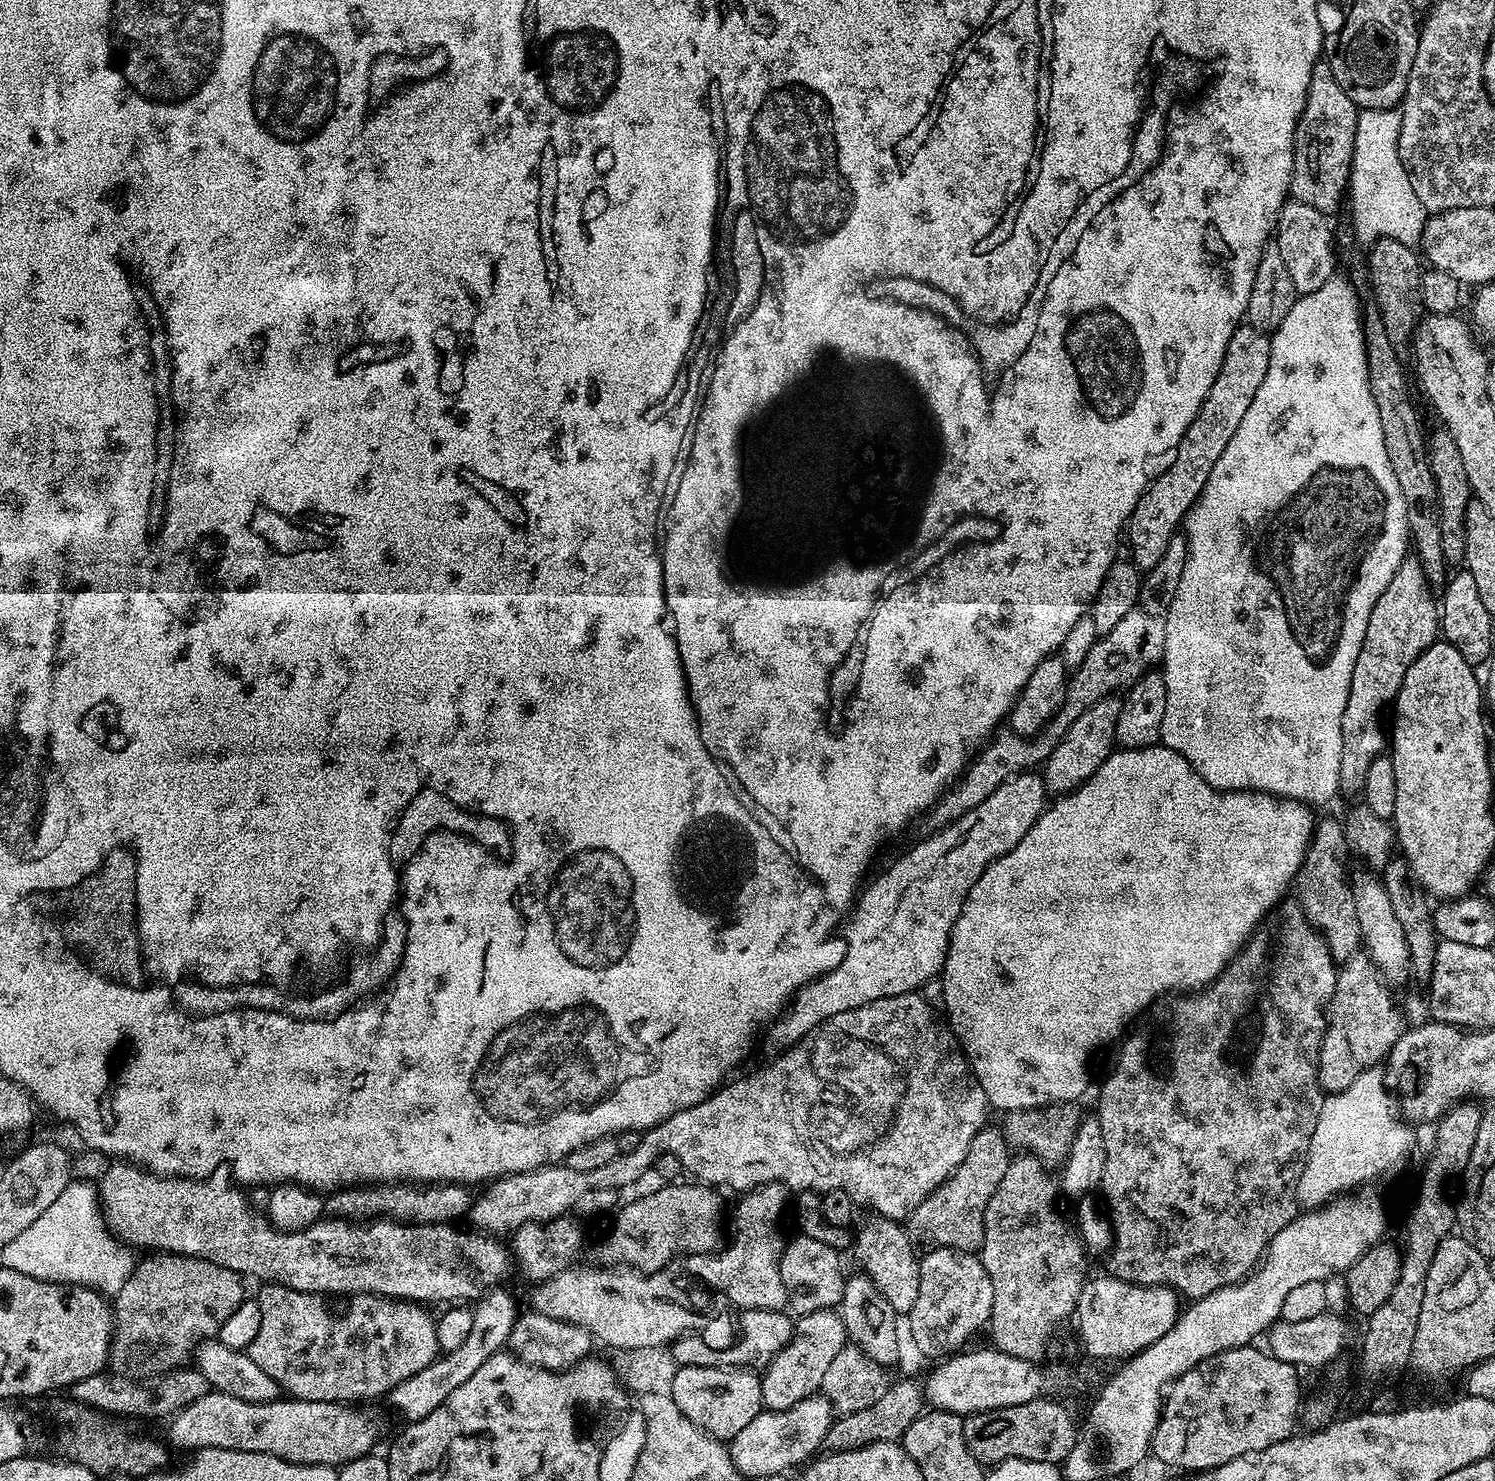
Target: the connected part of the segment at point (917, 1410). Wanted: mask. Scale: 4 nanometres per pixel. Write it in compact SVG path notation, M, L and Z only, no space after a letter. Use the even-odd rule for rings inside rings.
M919 1379L900 1380L897 1384L895 1381L888 1392L882 1394L878 1402L866 1406L866 1410L854 1410L837 1415L832 1421L830 1430L826 1430L823 1447L828 1452L841 1452L870 1446L874 1442L899 1441L906 1434L910 1422L917 1420L925 1408L924 1390Z

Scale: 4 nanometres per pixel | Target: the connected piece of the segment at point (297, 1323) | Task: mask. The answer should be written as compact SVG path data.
M268 1284L265 1287L265 1292L258 1296L260 1301L260 1309L262 1310L262 1326L258 1326L258 1334L254 1337L254 1342L250 1342L250 1346L246 1350L248 1356L253 1360L255 1365L260 1366L263 1371L266 1372L276 1382L279 1384L281 1389L286 1390L288 1388L287 1395L289 1397L295 1398L297 1400L309 1400L310 1402L330 1402L331 1404L343 1404L345 1406L351 1405L353 1402L360 1402L356 1400L376 1400L379 1396L387 1397L392 1391L397 1388L402 1382L406 1382L410 1378L414 1378L414 1374L418 1374L422 1370L426 1370L426 1366L430 1366L435 1360L441 1355L440 1347L438 1346L438 1334L436 1333L436 1322L433 1313L428 1313L427 1307L421 1306L416 1302L409 1302L407 1300L397 1300L395 1298L389 1298L387 1296L369 1296L367 1294L356 1294L351 1297L350 1303L352 1303L352 1312L331 1312L328 1309L328 1304L323 1295L314 1292L303 1292L302 1290L294 1290L293 1288L287 1288L281 1284Z

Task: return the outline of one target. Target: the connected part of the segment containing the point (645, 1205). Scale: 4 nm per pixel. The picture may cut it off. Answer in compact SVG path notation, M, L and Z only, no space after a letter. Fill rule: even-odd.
M672 1182L660 1186L662 1188L649 1196L640 1196L628 1205L625 1203L611 1217L612 1229L596 1248L600 1255L599 1263L627 1266L645 1274L660 1274L676 1255L717 1251L722 1244L720 1219L724 1216L724 1204L716 1193L719 1191L703 1182L684 1183Z

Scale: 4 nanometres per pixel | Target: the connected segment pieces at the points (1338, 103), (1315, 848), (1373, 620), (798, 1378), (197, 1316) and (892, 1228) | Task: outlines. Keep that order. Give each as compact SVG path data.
M1318 62L1314 66L1314 70L1310 74L1310 86L1308 87L1308 93L1306 94L1306 102L1304 103L1304 109L1300 115L1300 121L1296 124L1296 142L1294 145L1294 151L1291 155L1292 158L1292 187L1290 189L1291 199L1298 202L1306 202L1306 206L1314 206L1314 210L1323 212L1325 214L1333 214L1340 208L1340 203L1345 203L1346 193L1349 191L1348 180L1352 177L1352 155L1354 154L1354 134L1356 133L1356 117L1358 115L1358 109L1352 99L1346 94L1346 90L1342 90L1342 86L1338 86L1338 78L1334 78L1332 73L1332 65L1328 62Z
M1339 819L1320 820L1314 824L1308 853L1300 867L1300 874L1294 881L1295 891L1304 909L1306 918L1328 944L1332 959L1343 962L1361 951L1360 923L1358 910L1354 910L1354 894L1348 876L1350 849L1344 837L1344 826Z
M1409 558L1402 562L1390 586L1382 592L1382 598L1374 604L1370 612L1370 622L1366 624L1366 638L1362 650L1358 650L1358 662L1354 662L1354 674L1350 680L1350 694L1346 700L1346 710L1342 714L1342 770L1340 771L1340 792L1343 795L1359 797L1366 786L1366 770L1374 758L1385 755L1386 724L1384 728L1384 711L1393 707L1396 695L1400 692L1406 678L1406 670L1414 666L1421 654L1432 644L1437 643L1440 632L1438 600L1432 597L1433 585L1430 583L1423 563L1419 559Z
M823 1308L803 1313L795 1321L790 1342L766 1365L760 1376L763 1407L770 1412L785 1412L790 1406L798 1406L798 1402L817 1395L830 1362L834 1362L847 1340L848 1332L839 1311Z
M152 1254L149 1260L144 1260L135 1265L130 1274L130 1278L122 1286L122 1290L116 1293L114 1297L114 1343L110 1353L110 1364L117 1373L134 1374L130 1372L140 1372L144 1368L144 1364L170 1364L168 1366L184 1366L187 1365L188 1359L193 1359L194 1353L205 1341L211 1341L213 1338L219 1337L222 1326L230 1314L234 1314L234 1310L238 1310L238 1306L242 1306L242 1302L246 1298L244 1292L245 1277L240 1273L230 1270L226 1266L218 1266L209 1260L203 1260L197 1256L177 1256L175 1254Z
M873 1215L871 1219L861 1226L857 1236L855 1233L856 1260L864 1267L861 1268L863 1275L869 1276L874 1286L878 1286L878 1290L888 1299L892 1309L897 1314L907 1314L918 1299L920 1261L917 1249L907 1231L897 1221L877 1215Z

